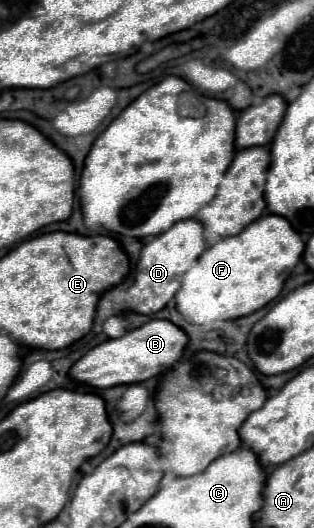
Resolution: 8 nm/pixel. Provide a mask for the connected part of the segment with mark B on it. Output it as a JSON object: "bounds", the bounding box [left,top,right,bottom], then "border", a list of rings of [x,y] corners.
{"bounds":[69,318,189,388],"border":[[[153,318],[151,322],[143,324],[141,328],[129,330],[121,338],[107,340],[107,342],[95,346],[81,360],[77,360],[73,364],[69,374],[71,374],[73,380],[91,384],[95,388],[109,388],[109,386],[117,386],[117,384],[145,382],[153,376],[167,372],[183,356],[187,342],[189,342],[189,336],[185,334],[185,330],[181,330],[179,326],[175,326],[169,320]]]}

